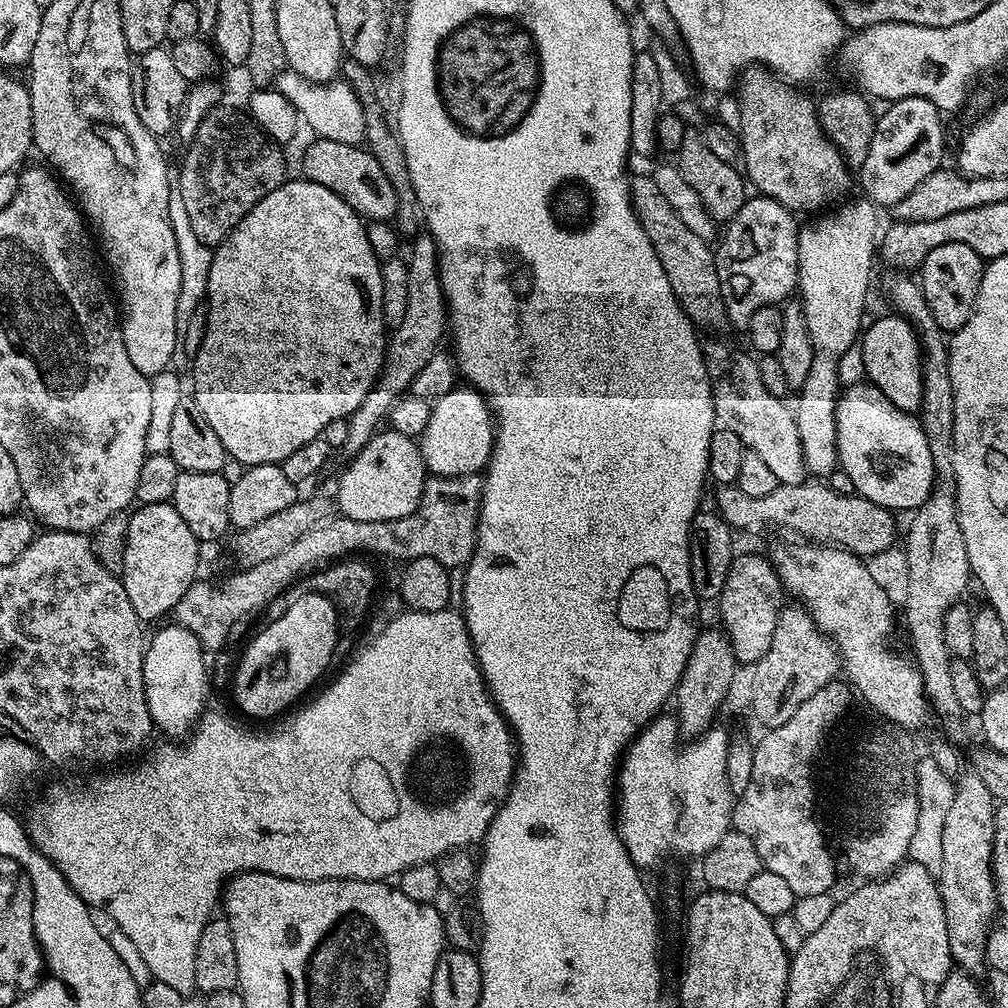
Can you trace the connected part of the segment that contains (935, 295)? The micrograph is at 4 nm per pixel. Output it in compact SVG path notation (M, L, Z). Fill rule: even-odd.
M946 242L946 246L938 246L936 249L930 250L930 254L926 254L924 263L918 269L918 275L920 275L918 283L921 291L924 292L925 300L929 304L934 320L945 334L957 332L962 326L966 326L966 322L974 310L974 302L978 298L984 266L985 261L977 252L970 250L970 246L966 246L962 242Z

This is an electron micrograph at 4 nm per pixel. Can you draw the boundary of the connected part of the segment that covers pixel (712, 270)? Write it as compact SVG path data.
M633 175L630 187L632 207L658 254L658 260L662 262L662 270L666 270L666 278L670 278L670 286L684 313L701 329L725 327L728 312L724 308L720 279L716 273L716 257L709 241L698 238L698 234L694 234L694 230L690 230L678 214L674 214L674 206L670 206L658 186L654 186L651 175Z

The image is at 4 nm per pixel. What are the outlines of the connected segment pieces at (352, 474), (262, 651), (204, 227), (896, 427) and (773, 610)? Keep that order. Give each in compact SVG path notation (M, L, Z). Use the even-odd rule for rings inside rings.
M391 430L377 431L348 463L334 491L339 515L358 522L390 522L414 514L424 493L426 469L419 443L413 437Z
M306 592L295 598L282 618L265 623L265 628L249 642L236 668L236 704L248 716L276 716L286 711L327 670L336 652L338 617L332 601L317 592Z
M217 107L208 113L206 119L198 126L191 144L187 145L184 156L184 165L180 168L180 180L178 187L182 190L182 199L186 206L190 226L194 229L194 234L202 242L210 245L218 245L231 234L242 222L242 218L270 190L278 190L286 179L284 173L284 151L285 149L276 141L270 139L261 131L256 121L252 119L247 111L239 112L236 108Z
M861 382L845 387L841 391L836 406L836 422L837 458L839 460L844 456L838 468L844 476L852 472L846 480L849 485L856 487L853 488L855 495L883 508L907 514L927 502L938 484L938 477L934 460L930 456L929 443L926 442L926 434L923 433L923 426L913 413L903 412L901 408L894 406L894 402L890 402L890 398L886 398L886 394L882 394L882 390L878 390L870 382Z
M748 552L745 556L737 555L733 559L730 574L726 574L726 586L718 601L719 623L741 665L757 664L762 654L770 650L770 638L774 638L774 626L778 626L782 607L780 599L785 599L785 596L780 576L767 555L755 556Z

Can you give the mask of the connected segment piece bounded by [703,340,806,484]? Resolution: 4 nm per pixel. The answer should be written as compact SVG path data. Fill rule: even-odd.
M712 340L709 344L707 341L703 350L719 427L734 430L742 438L745 449L759 454L780 484L805 483L806 469L795 411L762 386L759 363L747 351L739 352L724 340Z

